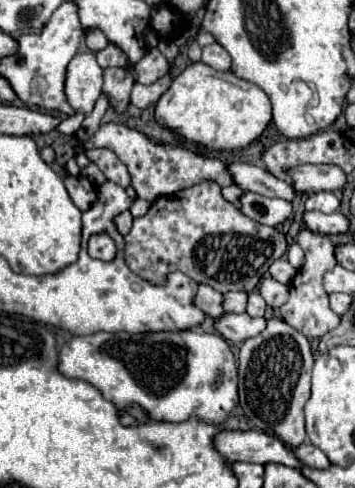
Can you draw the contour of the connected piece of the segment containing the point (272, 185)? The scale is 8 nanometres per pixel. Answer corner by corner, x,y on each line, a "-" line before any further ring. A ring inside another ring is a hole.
258,140
247,148
252,152
251,162
236,161
236,163
226,165
226,169
230,171
234,179
234,185
238,185
242,191
252,191
266,197
280,197
280,199
292,201
294,189
286,181
272,177
272,173
268,173
264,162
257,160
257,158
262,158
263,144

